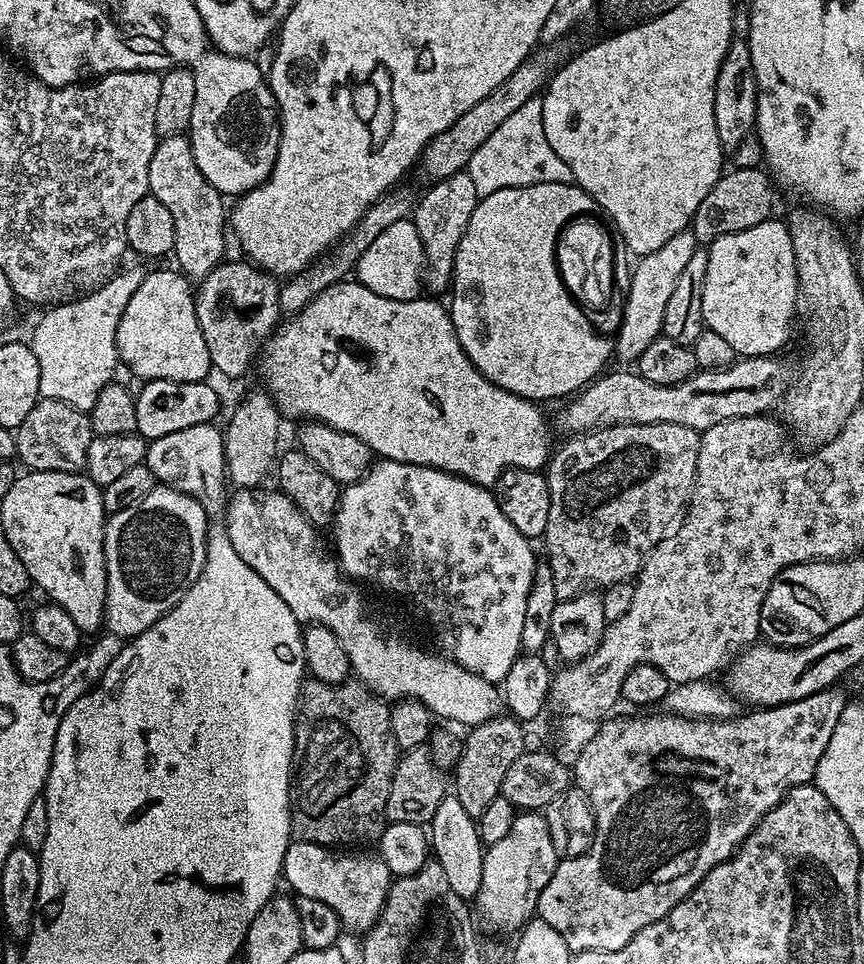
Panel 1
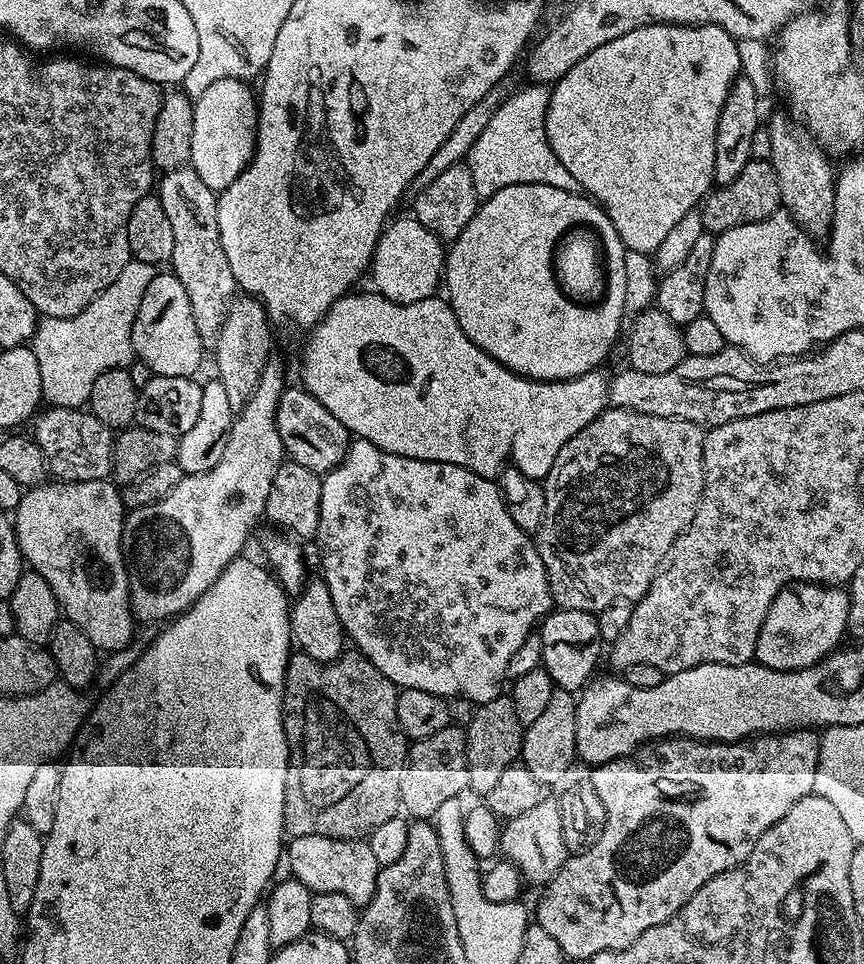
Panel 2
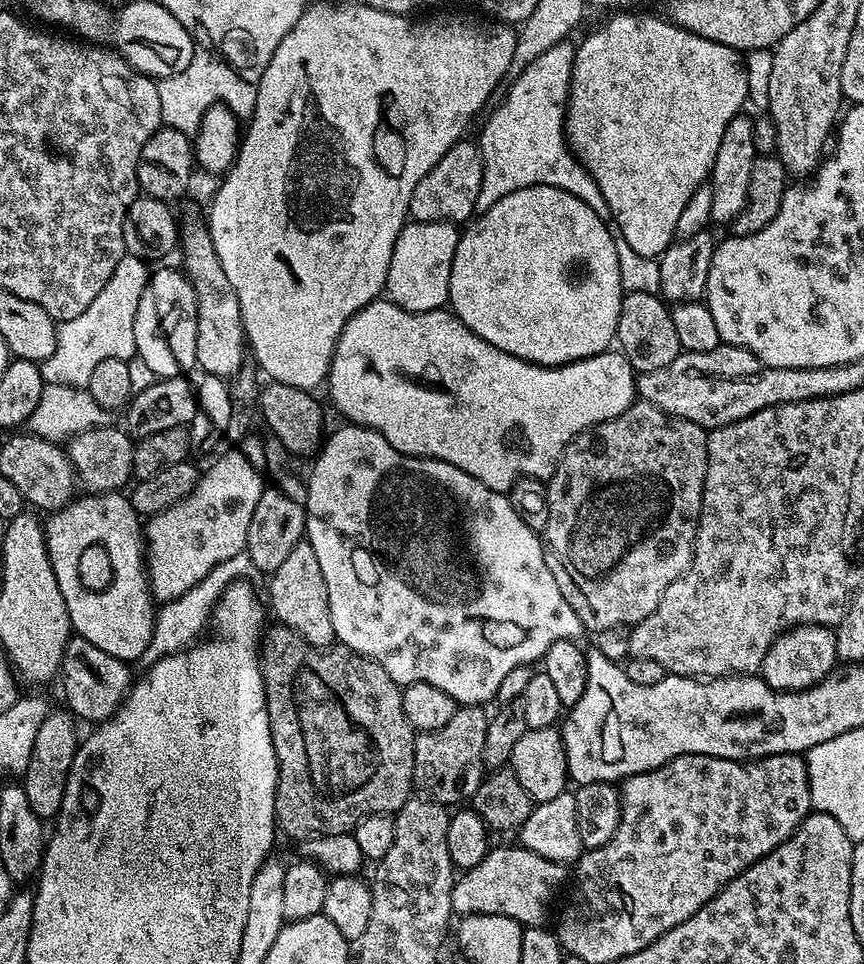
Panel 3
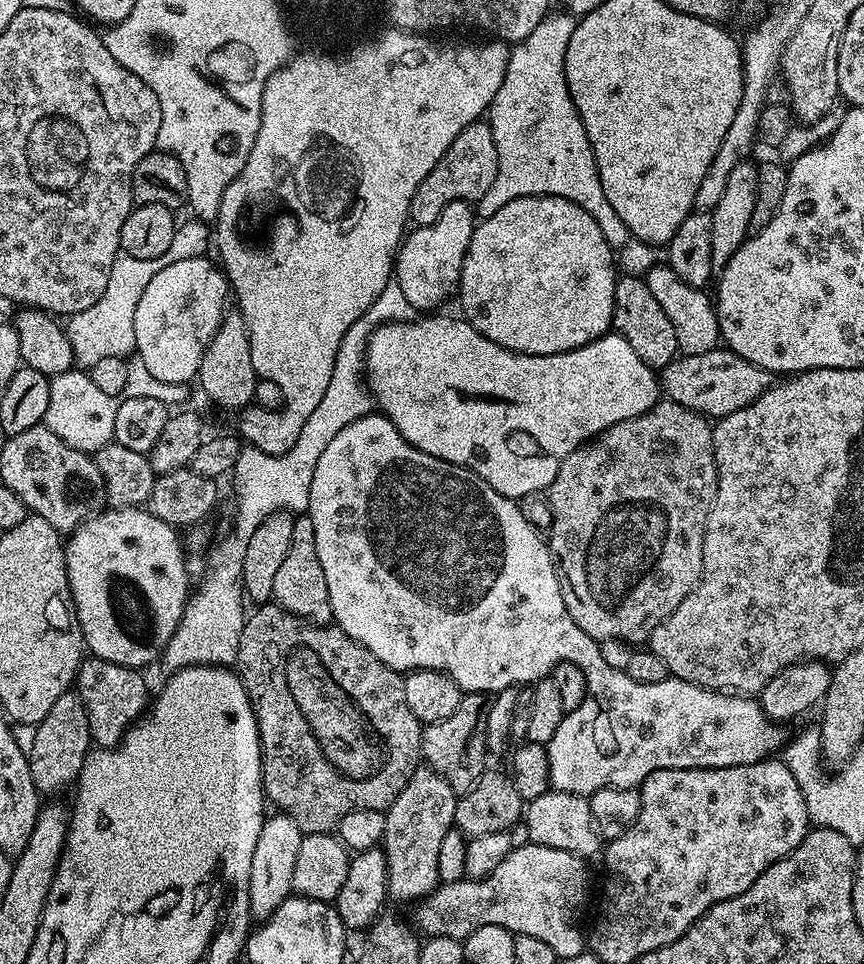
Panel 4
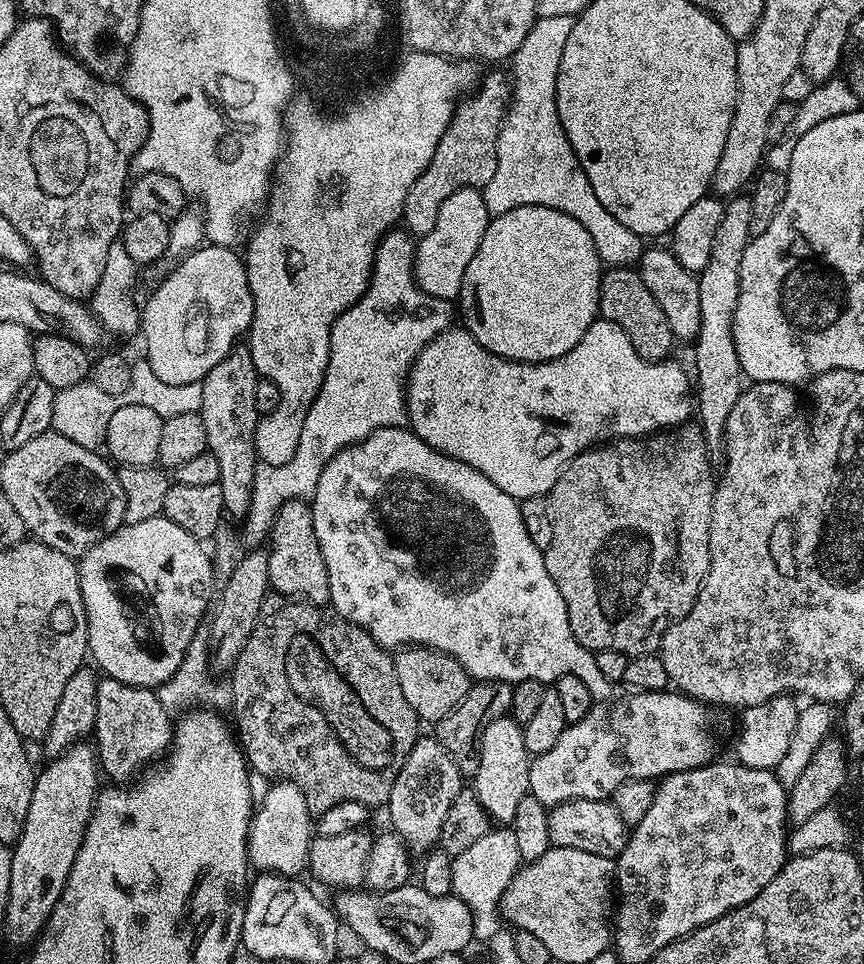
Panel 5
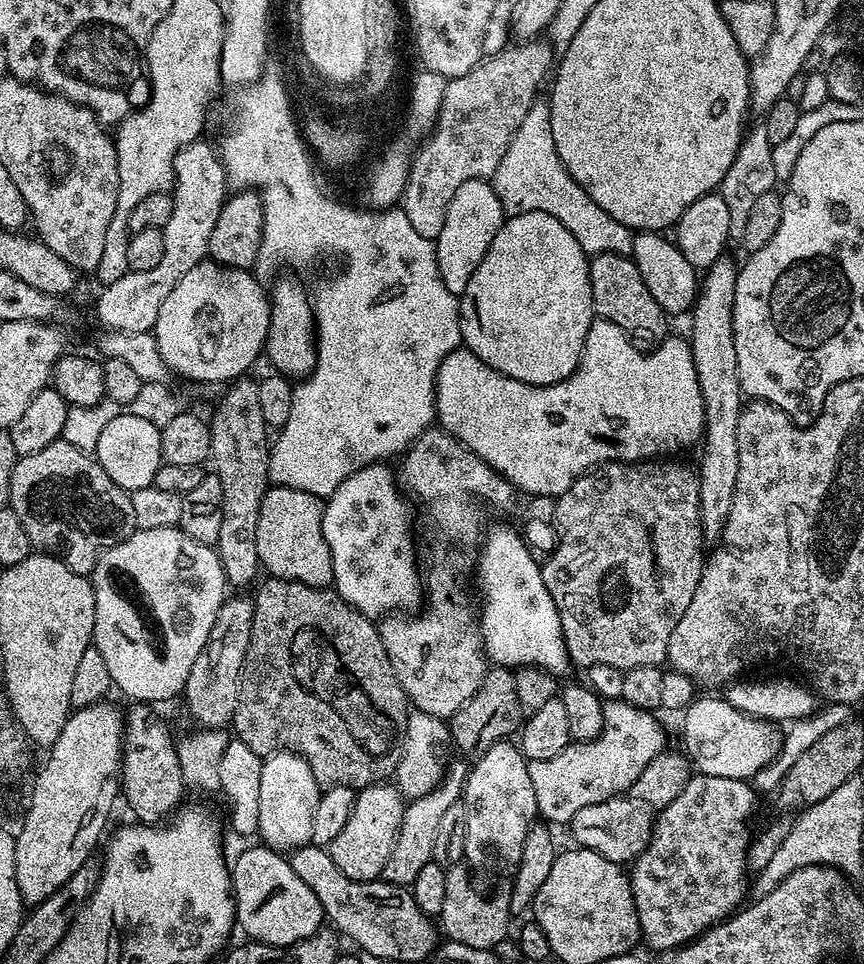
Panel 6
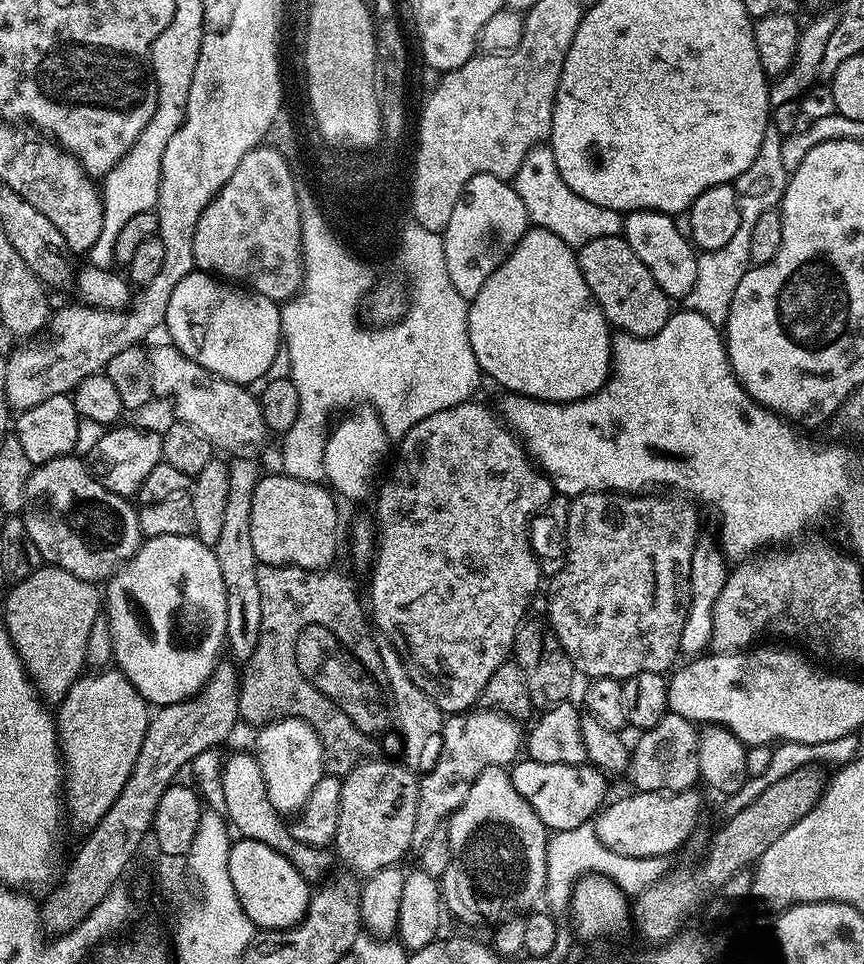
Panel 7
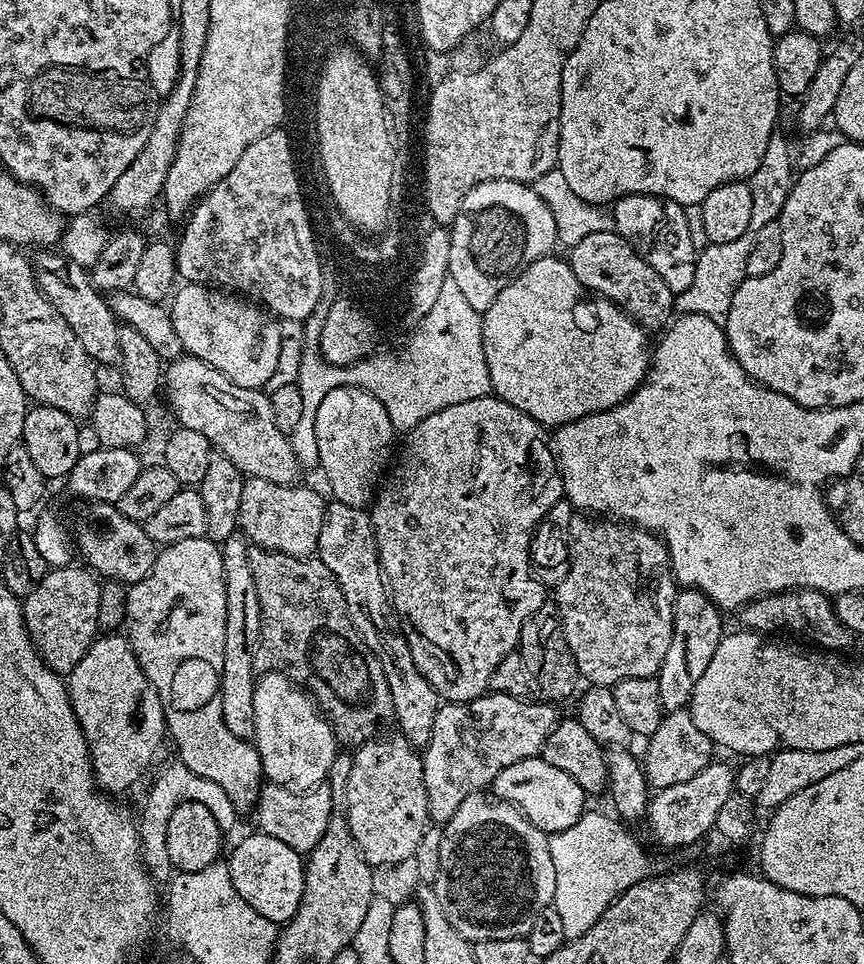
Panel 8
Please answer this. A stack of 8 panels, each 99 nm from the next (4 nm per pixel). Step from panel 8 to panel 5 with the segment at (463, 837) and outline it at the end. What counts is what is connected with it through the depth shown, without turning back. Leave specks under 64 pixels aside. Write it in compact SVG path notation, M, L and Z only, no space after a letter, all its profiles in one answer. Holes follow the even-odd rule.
M511 715L489 720L480 735L478 751L480 761L474 777L474 790L478 794L478 802L482 802L486 814L497 825L511 825L515 815L518 814L519 803L530 796L528 791L530 757L526 750L522 725L513 720Z

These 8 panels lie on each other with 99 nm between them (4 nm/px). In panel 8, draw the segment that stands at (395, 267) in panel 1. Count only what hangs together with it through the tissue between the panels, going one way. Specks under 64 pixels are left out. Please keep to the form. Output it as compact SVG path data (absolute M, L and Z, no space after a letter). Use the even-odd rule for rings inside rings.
M487 180L474 186L474 190L462 198L462 206L452 219L450 233L448 275L451 280L458 282L458 290L462 290L466 302L470 302L470 306L481 314L517 274L538 258L549 255L555 249L552 247L558 244L554 216L550 214L546 202L538 198L535 187L523 180Z

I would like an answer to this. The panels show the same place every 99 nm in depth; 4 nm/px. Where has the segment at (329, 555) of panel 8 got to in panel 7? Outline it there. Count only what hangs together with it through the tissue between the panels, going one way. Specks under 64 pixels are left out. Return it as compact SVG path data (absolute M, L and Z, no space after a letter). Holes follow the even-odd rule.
M387 642L380 644L380 657L388 679L390 708L398 721L398 728L400 724L400 736L404 739L402 762L414 773L429 772L434 762L438 762L438 754L442 754L442 730L446 713L432 701L430 694L422 694L422 690L418 690L418 686L410 682L406 674L406 666L391 644Z

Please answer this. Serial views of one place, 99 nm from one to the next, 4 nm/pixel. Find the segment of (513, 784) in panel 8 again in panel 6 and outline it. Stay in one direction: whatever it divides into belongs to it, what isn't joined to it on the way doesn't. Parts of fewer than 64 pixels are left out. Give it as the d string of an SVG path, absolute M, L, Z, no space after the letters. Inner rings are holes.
M625 700L607 701L604 705L604 729L598 739L570 743L566 750L562 750L562 754L554 754L554 758L529 760L528 773L530 783L534 786L537 813L549 825L567 825L574 818L574 814L578 814L578 810L583 810L585 806L594 806L594 802L627 793L638 774L642 774L642 770L646 770L646 766L650 766L650 762L660 752L665 751L664 728L654 717L652 712L630 706Z

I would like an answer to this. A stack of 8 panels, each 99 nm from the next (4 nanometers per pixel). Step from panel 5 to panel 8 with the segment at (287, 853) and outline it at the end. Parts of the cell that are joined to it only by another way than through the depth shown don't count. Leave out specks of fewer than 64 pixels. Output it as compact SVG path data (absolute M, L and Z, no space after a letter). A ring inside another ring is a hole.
M268 670L256 681L254 690L255 746L264 776L285 788L307 790L328 780L328 771L338 751L332 725L316 707L316 701L301 685L279 670Z

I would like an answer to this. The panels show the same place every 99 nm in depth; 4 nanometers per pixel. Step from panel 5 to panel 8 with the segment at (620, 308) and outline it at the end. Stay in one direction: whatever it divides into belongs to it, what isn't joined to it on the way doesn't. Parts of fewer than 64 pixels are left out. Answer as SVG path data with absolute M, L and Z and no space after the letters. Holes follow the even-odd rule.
M616 231L590 234L582 238L582 242L571 245L567 253L568 265L574 270L578 282L586 286L597 296L605 296L613 300L626 315L631 316L641 328L651 330L663 329L673 319L674 294L662 278L658 278L658 270L647 264Z

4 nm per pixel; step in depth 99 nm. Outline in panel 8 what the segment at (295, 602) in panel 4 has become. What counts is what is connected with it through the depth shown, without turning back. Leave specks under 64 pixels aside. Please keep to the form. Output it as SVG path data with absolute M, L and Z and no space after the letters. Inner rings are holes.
M247 477L242 486L239 531L255 547L291 556L311 557L318 546L318 534L322 534L326 500L314 489L300 487L299 483L279 484L266 482L266 478Z

